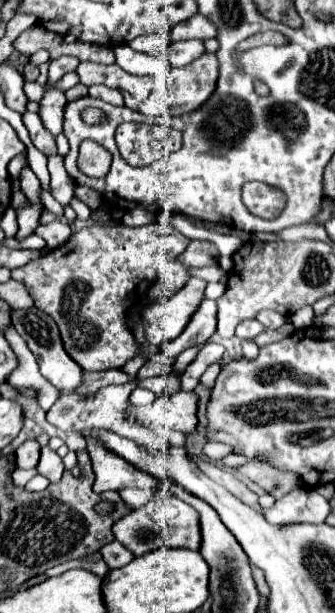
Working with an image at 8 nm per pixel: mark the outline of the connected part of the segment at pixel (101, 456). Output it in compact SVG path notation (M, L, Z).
M92 440L86 442L86 450L94 468L93 490L96 493L123 488L154 488L158 484L158 480L152 476L146 476L144 472L132 468L132 464L128 464L122 456L116 456L116 452L108 452L108 448L92 444Z

